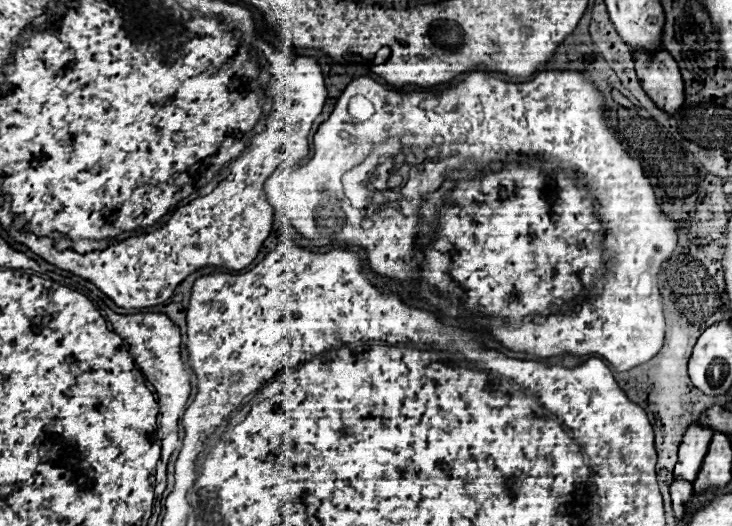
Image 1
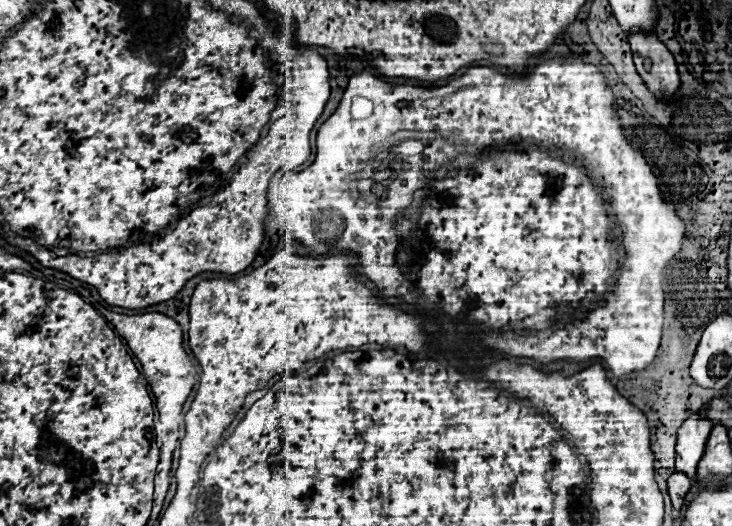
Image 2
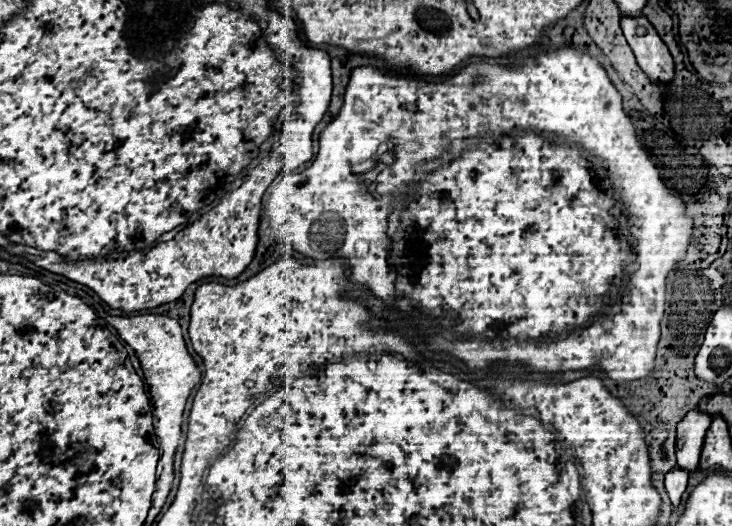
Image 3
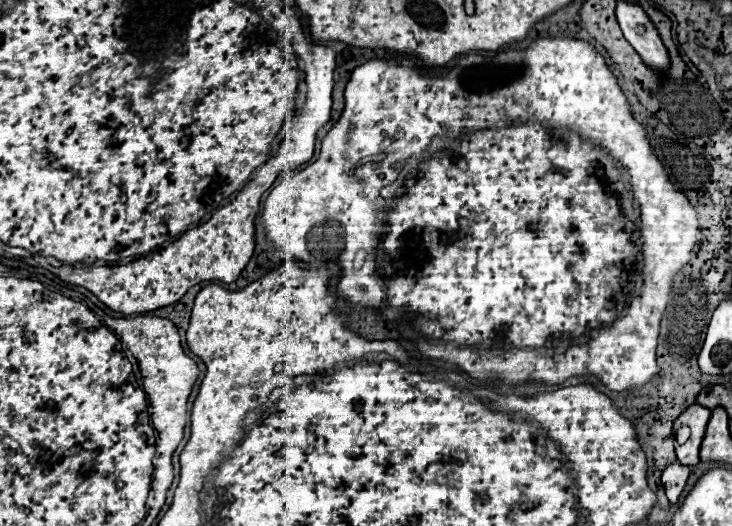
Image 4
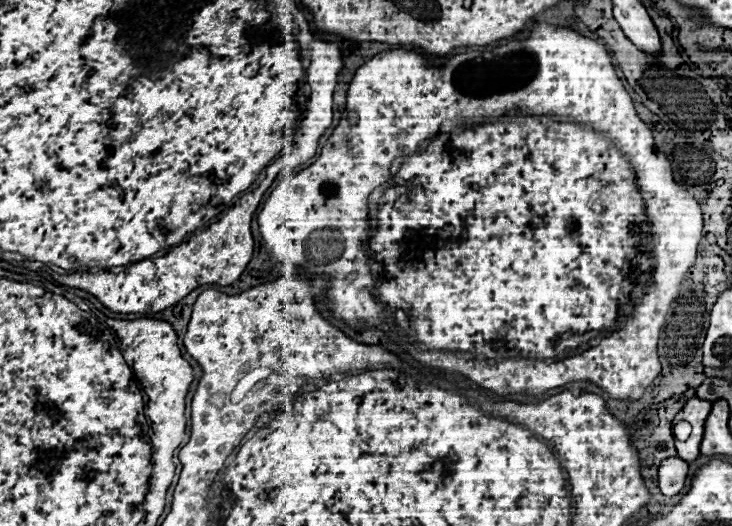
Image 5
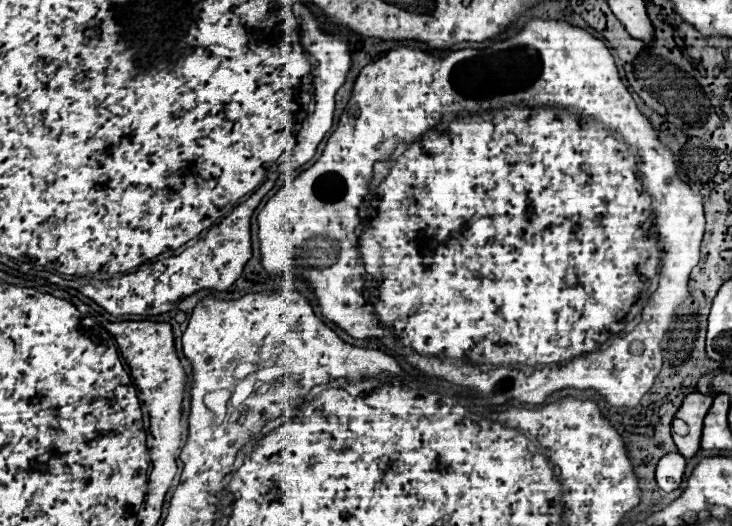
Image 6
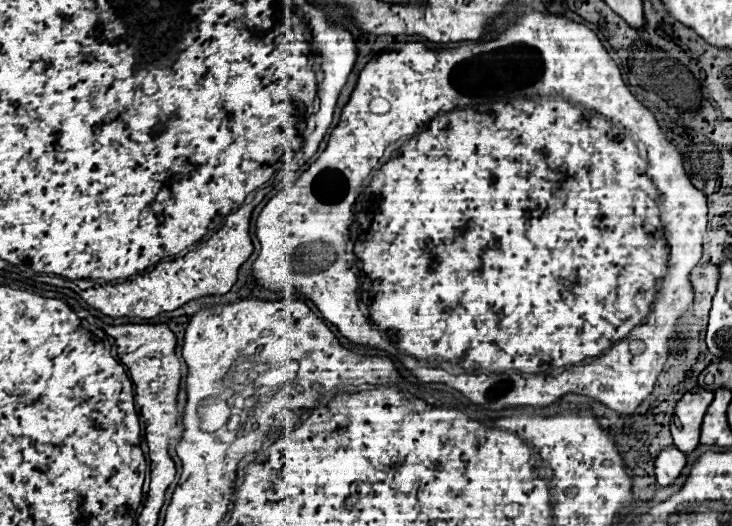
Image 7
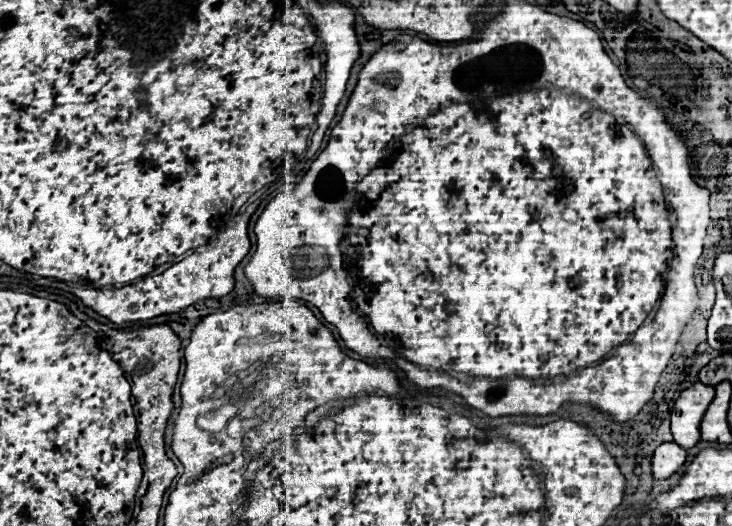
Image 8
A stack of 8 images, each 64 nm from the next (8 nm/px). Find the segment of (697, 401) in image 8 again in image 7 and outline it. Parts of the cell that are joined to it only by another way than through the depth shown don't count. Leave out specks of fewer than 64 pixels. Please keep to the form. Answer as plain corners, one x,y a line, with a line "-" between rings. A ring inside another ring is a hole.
692,388
690,392
686,392
680,402
676,404
674,410
674,420
680,420
680,428
672,422
672,436
674,436
674,446
680,448
682,452
692,452
700,442
700,426
702,426
702,418
706,414
706,408
710,406
714,398
714,392
706,390
706,388

